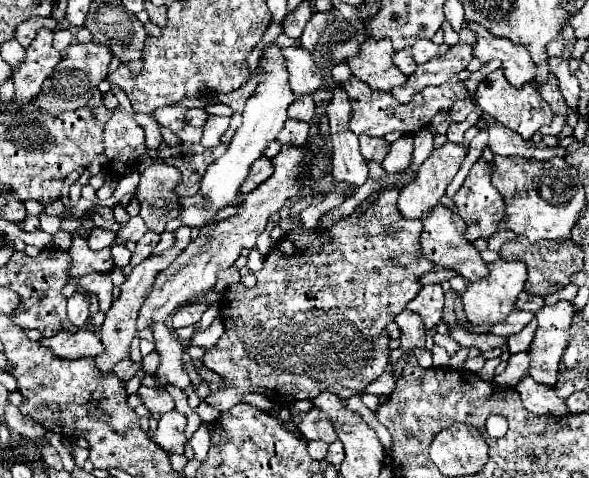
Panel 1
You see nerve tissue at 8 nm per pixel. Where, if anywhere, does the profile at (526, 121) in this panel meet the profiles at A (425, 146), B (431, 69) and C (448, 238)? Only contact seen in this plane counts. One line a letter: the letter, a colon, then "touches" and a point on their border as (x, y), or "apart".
A: apart
B: apart
C: apart

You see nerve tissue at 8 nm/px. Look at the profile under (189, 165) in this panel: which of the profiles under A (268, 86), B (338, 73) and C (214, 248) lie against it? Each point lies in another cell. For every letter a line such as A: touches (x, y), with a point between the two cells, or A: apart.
A: touches (208, 166)
B: apart
C: apart

